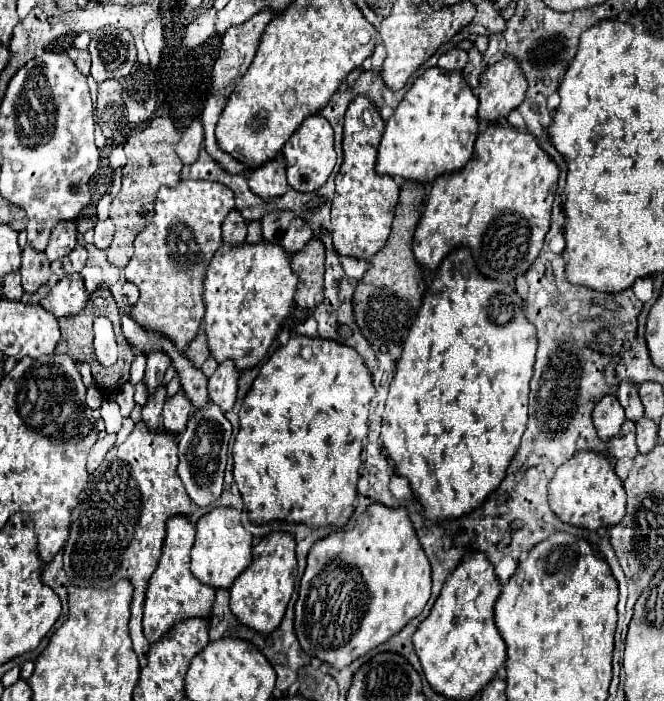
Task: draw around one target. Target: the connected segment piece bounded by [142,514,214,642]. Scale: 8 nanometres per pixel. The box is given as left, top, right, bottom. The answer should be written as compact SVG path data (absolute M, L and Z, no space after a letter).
M176 514L166 522L166 538L162 546L162 556L158 568L148 582L146 602L144 602L144 634L148 642L162 638L176 622L192 616L210 616L214 604L214 588L198 582L190 572L190 548L194 544L194 526L188 516Z

